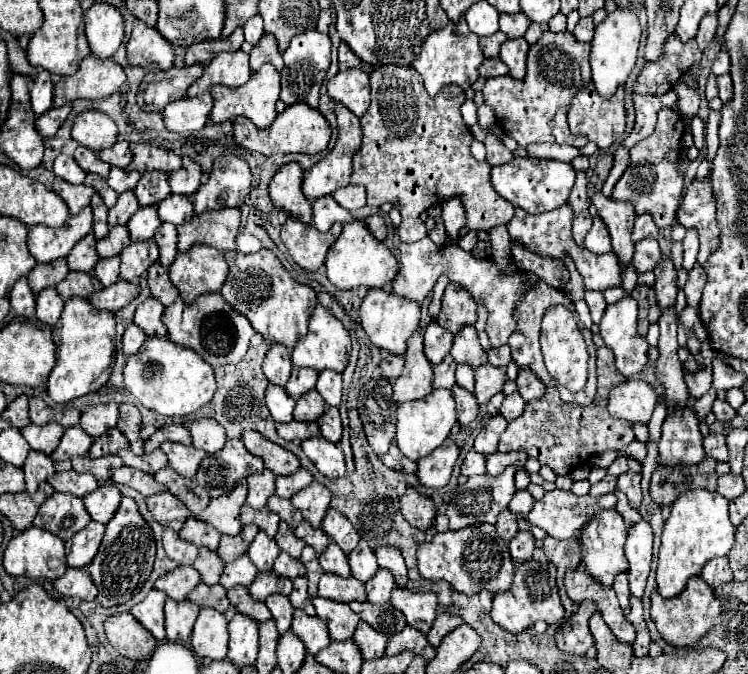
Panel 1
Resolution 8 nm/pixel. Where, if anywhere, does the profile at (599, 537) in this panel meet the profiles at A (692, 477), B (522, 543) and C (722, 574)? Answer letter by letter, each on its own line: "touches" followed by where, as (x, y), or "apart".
A: apart
B: apart
C: apart

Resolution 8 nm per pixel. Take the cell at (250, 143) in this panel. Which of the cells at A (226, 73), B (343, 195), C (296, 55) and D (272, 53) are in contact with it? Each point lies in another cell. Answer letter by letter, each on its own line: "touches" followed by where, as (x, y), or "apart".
A: apart
B: apart
C: touches (303, 101)
D: apart

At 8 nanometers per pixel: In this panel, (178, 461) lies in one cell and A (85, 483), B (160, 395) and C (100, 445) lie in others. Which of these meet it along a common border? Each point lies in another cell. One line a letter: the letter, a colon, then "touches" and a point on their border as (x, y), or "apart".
A: apart
B: apart
C: apart

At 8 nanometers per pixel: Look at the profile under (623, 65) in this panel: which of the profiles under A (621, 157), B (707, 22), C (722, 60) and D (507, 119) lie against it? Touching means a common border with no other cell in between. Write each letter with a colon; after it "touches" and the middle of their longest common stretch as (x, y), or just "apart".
A: apart
B: apart
C: apart
D: touches (589, 62)

